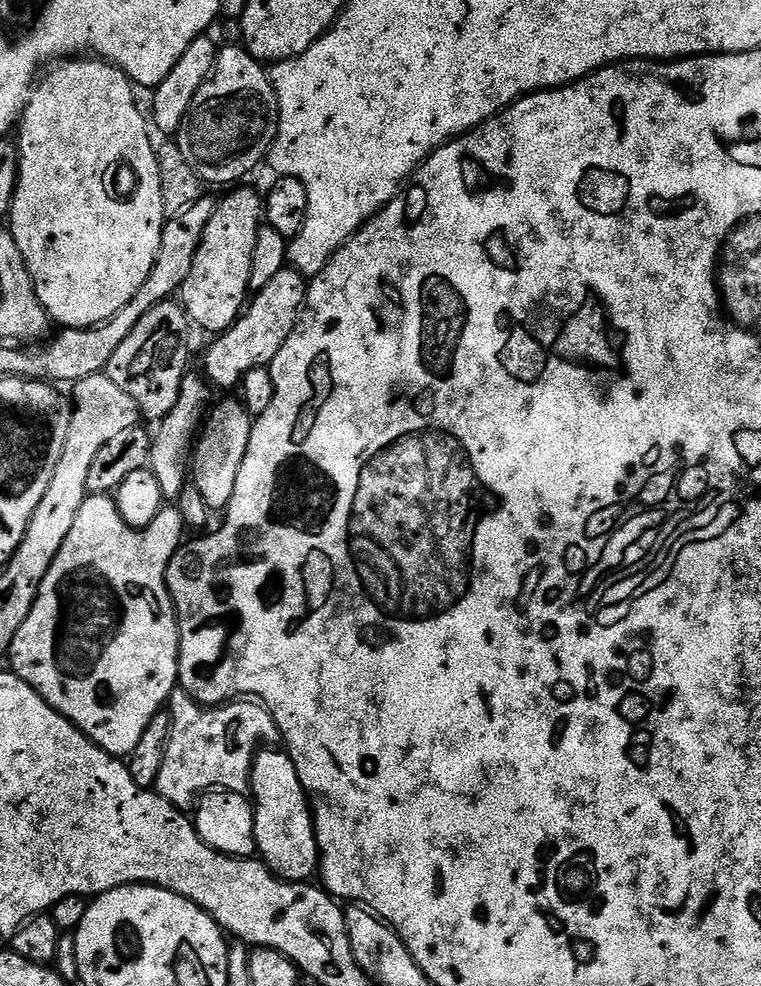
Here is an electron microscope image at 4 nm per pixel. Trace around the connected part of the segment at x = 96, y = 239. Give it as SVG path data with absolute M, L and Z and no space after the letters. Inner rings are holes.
M72 58L67 62L57 63L52 70L53 72L45 80L43 77L33 87L32 94L28 97L28 105L25 106L18 121L20 173L16 183L16 193L12 199L10 230L18 242L18 250L22 250L22 258L26 258L26 266L30 278L34 282L34 290L38 294L42 306L48 312L49 321L56 323L57 320L61 329L94 328L96 325L104 324L110 318L114 318L114 314L118 314L118 310L122 310L122 306L126 306L126 302L134 299L138 290L142 290L142 282L146 282L146 278L150 278L150 270L154 270L166 219L162 206L162 182L158 174L156 148L154 143L152 144L151 138L148 137L150 124L145 113L143 116L139 106L136 105L137 89L128 79L128 75L121 68L115 68L108 61L99 58ZM115 164L129 164L133 174L136 175L136 193L129 200L115 200L108 193L108 171Z

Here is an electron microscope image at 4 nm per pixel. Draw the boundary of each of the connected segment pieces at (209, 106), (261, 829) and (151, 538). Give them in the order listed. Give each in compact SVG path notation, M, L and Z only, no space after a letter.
M224 46L217 51L216 68L211 78L198 90L194 102L190 102L190 110L182 122L174 143L182 150L182 158L190 162L190 166L200 175L205 185L235 185L247 172L255 170L259 164L265 163L268 151L276 141L280 111L276 101L276 92L265 65L255 60L248 49L243 46Z
M261 749L252 761L250 790L256 813L256 851L281 880L304 882L317 871L320 850L316 846L314 813L310 797L298 778L296 763L285 751Z
M89 495L82 502L74 518L74 526L70 529L66 542L62 542L62 550L58 550L58 558L54 558L38 590L38 598L30 610L30 618L26 618L26 622L22 622L21 628L18 629L18 634L14 634L14 642L7 654L7 659L12 660L11 671L15 672L18 678L22 678L22 682L31 686L55 712L62 714L99 748L117 758L128 758L131 755L143 736L147 734L151 719L162 711L178 688L180 625L176 619L176 608L172 605L172 596L168 593L168 567L185 539L184 534L186 534L186 527L176 506L164 506L157 517L145 528L130 528L117 510L115 499L111 495Z

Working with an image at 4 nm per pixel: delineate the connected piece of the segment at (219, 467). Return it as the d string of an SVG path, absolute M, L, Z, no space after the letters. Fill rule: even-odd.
M228 398L220 404L213 405L197 437L190 461L190 478L202 494L209 511L218 512L227 509L237 486L238 472L242 459L249 450L253 417L245 410L241 399Z

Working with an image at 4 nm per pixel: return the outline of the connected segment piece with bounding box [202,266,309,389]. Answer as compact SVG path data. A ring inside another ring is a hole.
M286 266L266 286L251 297L250 303L241 312L239 320L226 332L221 332L204 356L203 375L213 385L235 389L246 374L255 368L268 368L273 358L282 350L286 338L300 323L306 307L309 281L295 268Z

